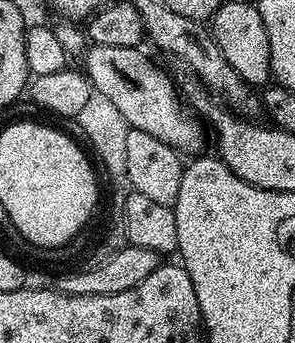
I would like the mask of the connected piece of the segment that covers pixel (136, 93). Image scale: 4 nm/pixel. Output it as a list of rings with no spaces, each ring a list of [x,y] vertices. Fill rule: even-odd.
[[[100,46],[88,47],[84,57],[84,73],[95,92],[98,92],[116,108],[131,130],[150,133],[158,140],[186,155],[198,155],[204,147],[203,124],[188,115],[189,110],[179,99],[173,81],[135,47]]]

